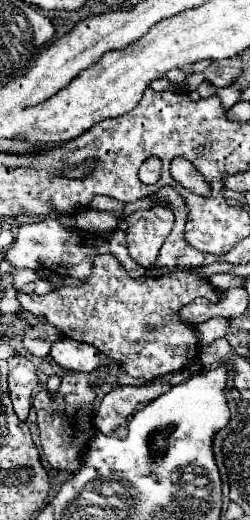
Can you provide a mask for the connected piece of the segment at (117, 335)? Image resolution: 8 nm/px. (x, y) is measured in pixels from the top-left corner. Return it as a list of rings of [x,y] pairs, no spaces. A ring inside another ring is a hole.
[[[98,254],[92,262],[92,276],[80,286],[62,286],[48,296],[18,294],[24,310],[56,326],[62,336],[94,346],[142,383],[184,370],[196,360],[200,334],[194,324],[178,316],[178,310],[194,298],[220,302],[224,292],[218,292],[208,278],[182,270],[158,278],[130,278],[112,254]]]

